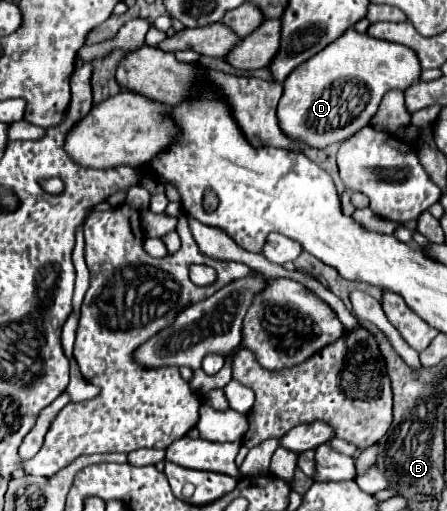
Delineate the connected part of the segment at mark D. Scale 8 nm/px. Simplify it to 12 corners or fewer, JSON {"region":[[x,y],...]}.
{"region":[[346,29],[284,81],[278,125],[322,149],[418,77],[412,49]]}

